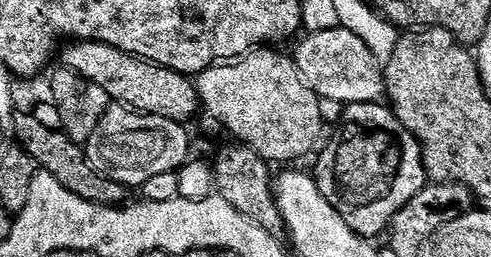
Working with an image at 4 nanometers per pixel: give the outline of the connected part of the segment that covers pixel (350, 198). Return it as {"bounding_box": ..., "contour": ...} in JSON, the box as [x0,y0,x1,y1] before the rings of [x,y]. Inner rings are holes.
{"bounding_box":[313,101,429,240],"contour":[[[382,101],[346,103],[343,107],[342,128],[343,134],[336,133],[330,144],[318,155],[319,163],[316,164],[315,170],[313,169],[313,177],[321,196],[325,196],[329,204],[333,204],[339,218],[345,220],[347,227],[354,234],[375,240],[375,237],[390,222],[394,223],[397,215],[406,211],[429,185],[427,170],[423,167],[423,149],[420,148],[419,141],[405,128],[405,124],[397,120],[390,105]]]}

